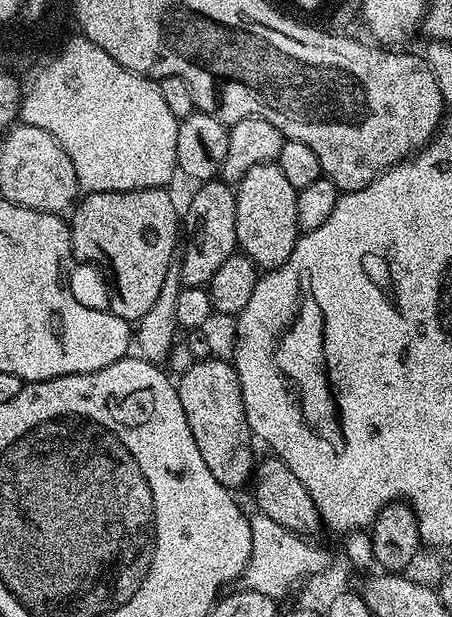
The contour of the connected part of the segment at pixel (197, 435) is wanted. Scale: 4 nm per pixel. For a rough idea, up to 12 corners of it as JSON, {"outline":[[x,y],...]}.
{"outline":[[234,362],[178,376],[185,421],[221,485],[252,482],[257,454]]}

